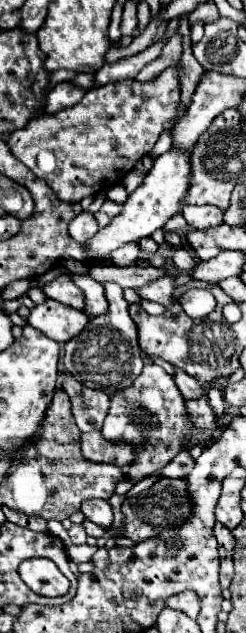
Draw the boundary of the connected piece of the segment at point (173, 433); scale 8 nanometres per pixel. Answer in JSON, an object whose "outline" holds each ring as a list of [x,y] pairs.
{"outline":[[[156,364],[144,366],[142,374],[134,380],[132,386],[112,396],[112,404],[102,428],[106,440],[116,444],[130,444],[134,448],[136,458],[130,464],[130,472],[126,474],[130,482],[138,482],[158,468],[164,468],[184,448],[184,440],[190,436],[190,432],[192,422],[188,420],[186,402],[180,396],[174,378]]]}

